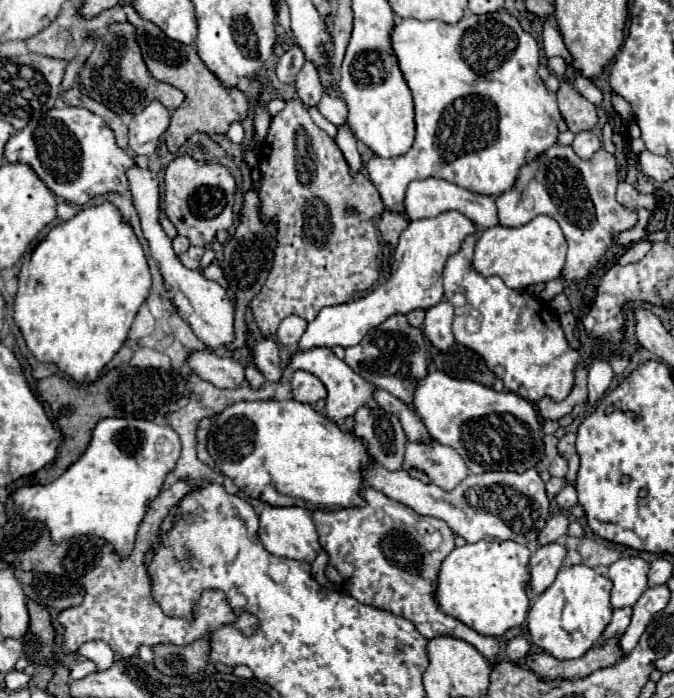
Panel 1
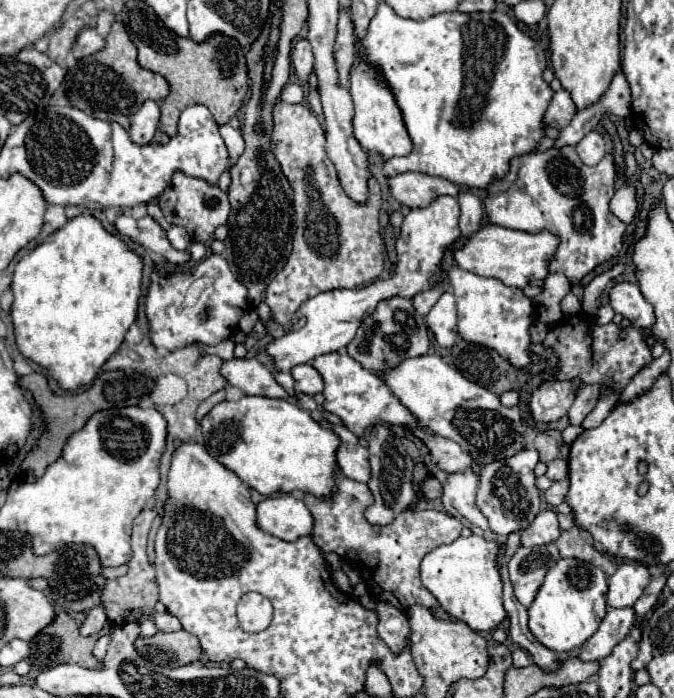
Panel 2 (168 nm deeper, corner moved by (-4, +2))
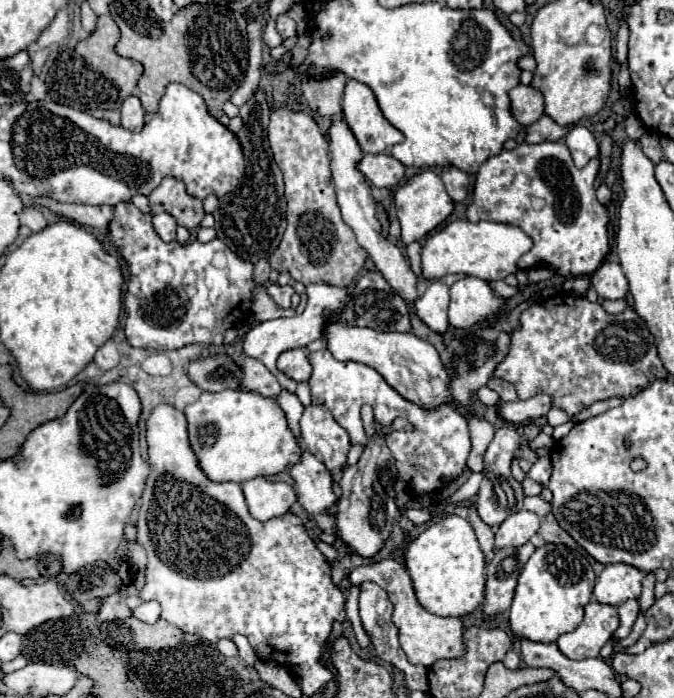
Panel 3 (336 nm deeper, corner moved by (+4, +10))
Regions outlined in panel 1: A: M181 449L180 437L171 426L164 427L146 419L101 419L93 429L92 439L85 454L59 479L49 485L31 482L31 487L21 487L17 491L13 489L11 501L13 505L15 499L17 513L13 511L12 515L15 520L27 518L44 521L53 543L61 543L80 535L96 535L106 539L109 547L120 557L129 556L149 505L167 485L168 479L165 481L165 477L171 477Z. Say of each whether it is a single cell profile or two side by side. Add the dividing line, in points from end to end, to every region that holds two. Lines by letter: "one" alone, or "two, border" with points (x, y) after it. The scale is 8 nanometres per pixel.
A: one

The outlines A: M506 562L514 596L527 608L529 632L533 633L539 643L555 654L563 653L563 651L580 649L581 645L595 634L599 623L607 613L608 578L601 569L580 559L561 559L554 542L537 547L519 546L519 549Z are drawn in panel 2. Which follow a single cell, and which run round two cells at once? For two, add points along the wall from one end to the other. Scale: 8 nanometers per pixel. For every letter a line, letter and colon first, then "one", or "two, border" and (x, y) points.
A: two, border (560, 558), (545, 571), (544, 578), (527, 608)

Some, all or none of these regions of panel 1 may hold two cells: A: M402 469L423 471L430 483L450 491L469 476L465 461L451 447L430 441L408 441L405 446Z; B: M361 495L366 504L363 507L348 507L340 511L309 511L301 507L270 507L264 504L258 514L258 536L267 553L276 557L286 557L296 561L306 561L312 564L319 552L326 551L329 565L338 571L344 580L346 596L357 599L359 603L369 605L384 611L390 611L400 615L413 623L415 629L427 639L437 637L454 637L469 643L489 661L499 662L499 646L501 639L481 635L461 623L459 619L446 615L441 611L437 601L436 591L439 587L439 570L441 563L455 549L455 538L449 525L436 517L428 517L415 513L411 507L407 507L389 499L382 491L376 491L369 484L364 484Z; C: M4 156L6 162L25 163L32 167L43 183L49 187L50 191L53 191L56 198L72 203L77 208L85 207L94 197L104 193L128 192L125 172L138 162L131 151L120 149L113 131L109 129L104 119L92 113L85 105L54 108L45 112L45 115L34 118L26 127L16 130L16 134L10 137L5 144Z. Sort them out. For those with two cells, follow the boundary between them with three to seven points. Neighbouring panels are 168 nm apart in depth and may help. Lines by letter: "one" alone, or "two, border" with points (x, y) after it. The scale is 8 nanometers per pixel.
A: one
B: two, border (312, 512), (311, 517), (318, 534), (318, 542), (323, 549)
C: one

